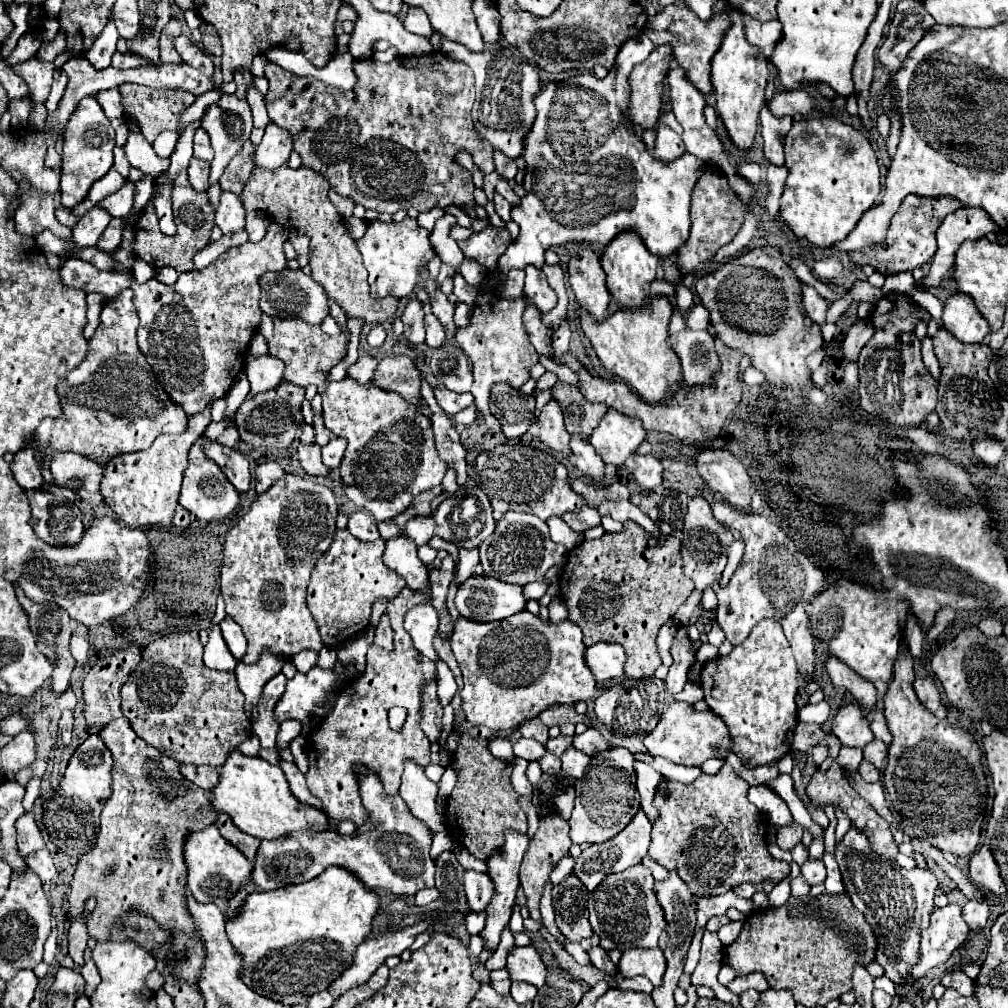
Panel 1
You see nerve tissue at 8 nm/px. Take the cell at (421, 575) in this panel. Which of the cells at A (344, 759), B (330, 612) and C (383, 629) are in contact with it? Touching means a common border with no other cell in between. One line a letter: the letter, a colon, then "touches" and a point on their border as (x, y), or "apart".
A: touches (414, 589)
B: touches (390, 567)
C: apart

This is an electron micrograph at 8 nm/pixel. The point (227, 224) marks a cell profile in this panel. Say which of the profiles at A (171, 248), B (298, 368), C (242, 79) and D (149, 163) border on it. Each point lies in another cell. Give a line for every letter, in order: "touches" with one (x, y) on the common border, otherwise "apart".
A: touches (214, 218)
B: apart
C: apart
D: apart

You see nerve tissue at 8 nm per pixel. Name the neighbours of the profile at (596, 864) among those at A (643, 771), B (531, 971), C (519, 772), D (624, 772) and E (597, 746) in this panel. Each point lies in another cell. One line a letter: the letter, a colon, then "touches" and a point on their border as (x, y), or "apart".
A: touches (646, 815)
B: apart
C: apart
D: touches (620, 831)
E: apart

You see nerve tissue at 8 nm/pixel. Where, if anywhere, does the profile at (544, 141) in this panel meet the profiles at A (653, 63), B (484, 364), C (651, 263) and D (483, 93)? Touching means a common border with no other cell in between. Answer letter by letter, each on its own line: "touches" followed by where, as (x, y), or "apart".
A: touches (630, 89)
B: touches (488, 288)
C: touches (640, 238)
D: touches (533, 120)

